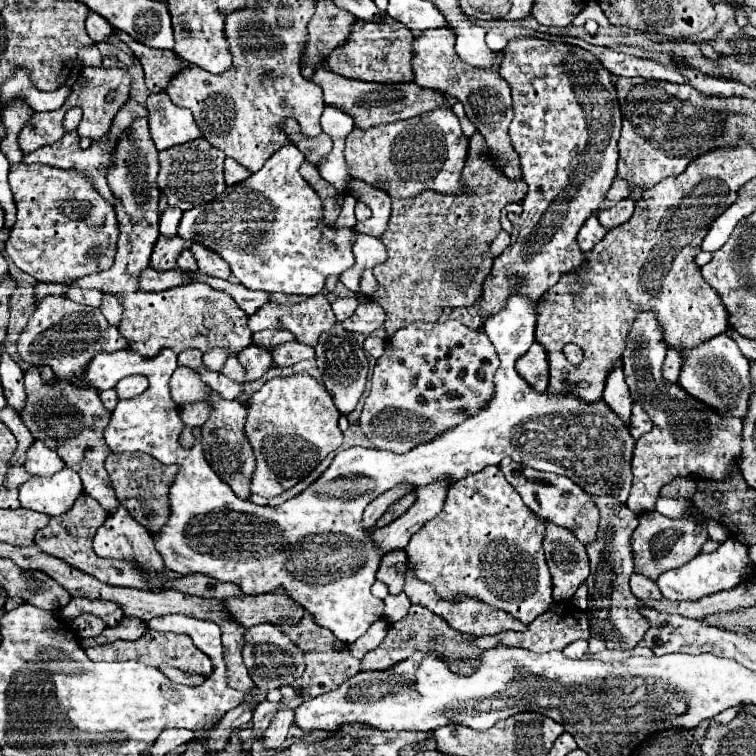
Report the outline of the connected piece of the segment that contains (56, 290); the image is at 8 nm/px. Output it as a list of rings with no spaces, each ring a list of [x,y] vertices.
[[[37,283],[35,285],[35,305],[41,303],[43,297],[47,297],[47,295],[59,295],[59,297],[63,297],[65,289],[67,289],[65,283]]]

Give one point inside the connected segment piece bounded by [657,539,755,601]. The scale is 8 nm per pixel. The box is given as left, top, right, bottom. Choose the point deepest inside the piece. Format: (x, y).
(708, 573)

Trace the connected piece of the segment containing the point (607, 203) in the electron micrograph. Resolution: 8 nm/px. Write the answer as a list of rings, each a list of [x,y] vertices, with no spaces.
[[[615,177],[613,183],[611,183],[611,187],[609,187],[609,191],[607,191],[607,195],[605,195],[605,201],[599,205],[599,211],[613,207],[621,199],[633,199],[633,201],[637,201],[639,197],[641,197],[641,189],[633,191],[627,181],[623,181],[621,177]]]

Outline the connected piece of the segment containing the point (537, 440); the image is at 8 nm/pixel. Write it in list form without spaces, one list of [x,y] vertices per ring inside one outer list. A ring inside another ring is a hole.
[[[513,295],[507,307],[499,311],[499,315],[485,319],[483,323],[485,333],[495,345],[501,359],[501,365],[495,375],[495,397],[491,399],[491,405],[487,405],[487,409],[481,409],[475,417],[435,437],[431,443],[419,445],[403,455],[395,455],[391,451],[379,451],[379,449],[365,449],[365,447],[351,447],[347,451],[341,451],[335,455],[329,469],[307,491],[303,491],[291,501],[285,501],[279,507],[269,507],[269,505],[259,507],[251,501],[241,501],[231,491],[231,487],[223,483],[215,475],[215,471],[207,465],[199,441],[189,451],[179,445],[183,421],[179,417],[179,407],[169,395],[169,379],[171,373],[177,369],[177,355],[171,349],[163,349],[155,357],[141,357],[131,349],[103,353],[103,355],[97,353],[87,365],[83,379],[95,391],[100,388],[100,393],[114,388],[117,381],[130,374],[145,375],[149,379],[149,389],[145,393],[129,401],[117,403],[115,411],[111,413],[109,427],[105,429],[105,441],[113,453],[140,451],[155,457],[161,463],[179,465],[179,473],[175,483],[171,485],[171,495],[169,495],[171,501],[169,525],[163,527],[159,535],[153,535],[155,547],[163,555],[167,569],[173,569],[181,575],[203,573],[217,581],[235,583],[245,595],[273,593],[277,587],[283,587],[293,601],[297,601],[311,613],[311,617],[319,627],[329,629],[339,641],[351,645],[371,627],[371,623],[383,617],[383,601],[373,597],[369,591],[371,585],[375,583],[375,573],[381,563],[381,557],[375,545],[371,543],[371,531],[361,529],[361,515],[365,507],[381,493],[399,485],[407,485],[411,489],[419,489],[435,481],[447,481],[449,485],[453,485],[455,481],[479,473],[489,465],[499,465],[505,457],[511,457],[513,461],[533,467],[537,471],[549,471],[549,473],[569,477],[571,481],[575,481],[575,485],[585,489],[589,495],[611,495],[619,499],[623,505],[627,503],[631,481],[633,481],[631,457],[635,449],[635,439],[631,437],[629,427],[623,423],[623,419],[615,415],[615,411],[603,399],[595,403],[587,403],[575,397],[573,393],[557,393],[557,395],[549,391],[539,393],[531,385],[527,385],[527,381],[515,371],[515,361],[525,353],[525,349],[533,345],[535,319],[537,319],[537,305],[529,303],[525,297],[519,295]],[[331,533],[341,533],[351,541],[329,541],[329,537],[319,537]]]

